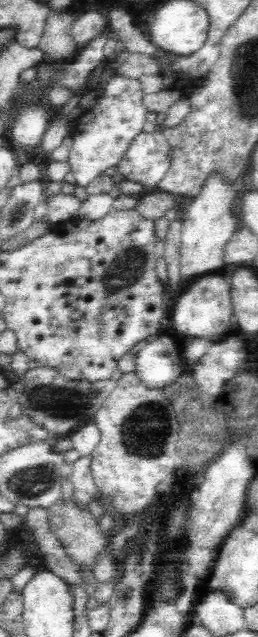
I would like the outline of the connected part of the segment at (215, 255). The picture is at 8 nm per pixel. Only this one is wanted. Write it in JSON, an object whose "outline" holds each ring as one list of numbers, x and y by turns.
{"outline":[[216,175,205,181,201,193,192,199,191,207,187,209,187,217,183,219,181,230,182,244,180,247,179,281,185,285,189,279,213,273,223,267,222,255,224,247,233,232,240,227,234,209,240,192,234,190,236,185,226,185]]}

